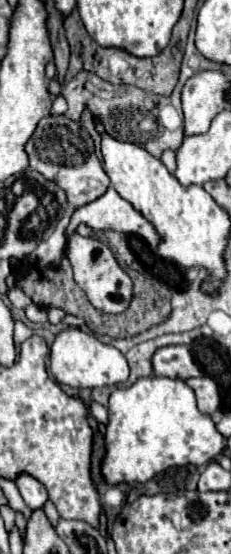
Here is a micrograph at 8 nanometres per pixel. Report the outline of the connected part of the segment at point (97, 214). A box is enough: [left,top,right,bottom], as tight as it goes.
[68,187,162,247]

